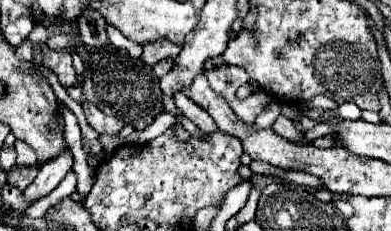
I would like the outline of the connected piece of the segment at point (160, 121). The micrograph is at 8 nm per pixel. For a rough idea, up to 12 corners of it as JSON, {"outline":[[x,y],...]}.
{"outline":[[170,113],[156,116],[153,123],[153,134],[162,134],[170,127],[179,125]]}

